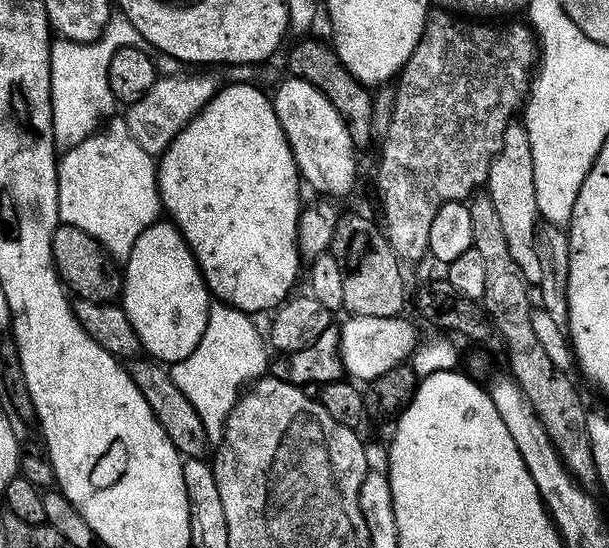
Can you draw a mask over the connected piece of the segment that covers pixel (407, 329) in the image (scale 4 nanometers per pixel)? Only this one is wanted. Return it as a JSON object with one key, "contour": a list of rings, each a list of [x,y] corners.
{"contour":[[[402,314],[388,318],[350,316],[340,324],[338,355],[342,357],[342,366],[347,377],[358,382],[369,382],[380,378],[380,374],[392,370],[397,364],[409,361],[415,348],[419,347],[420,339],[418,340],[413,322],[404,317]]]}

